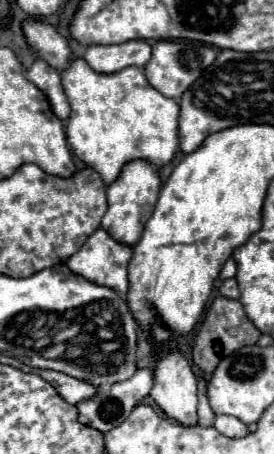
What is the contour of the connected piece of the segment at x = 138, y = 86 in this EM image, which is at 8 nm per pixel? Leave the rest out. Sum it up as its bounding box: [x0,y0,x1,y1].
[62,59,180,185]

